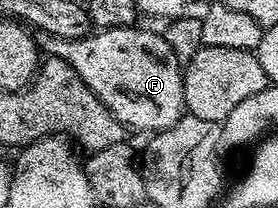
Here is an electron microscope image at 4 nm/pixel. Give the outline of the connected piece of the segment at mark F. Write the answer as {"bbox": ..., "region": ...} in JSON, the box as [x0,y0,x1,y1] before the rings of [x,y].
{"bbox":[34,27,186,131],"region":[[[138,27],[98,30],[79,40],[61,40],[58,36],[38,30],[34,41],[38,50],[51,57],[61,57],[75,68],[76,73],[105,106],[130,130],[160,131],[171,127],[186,112],[184,101],[183,65],[160,32]]]}

